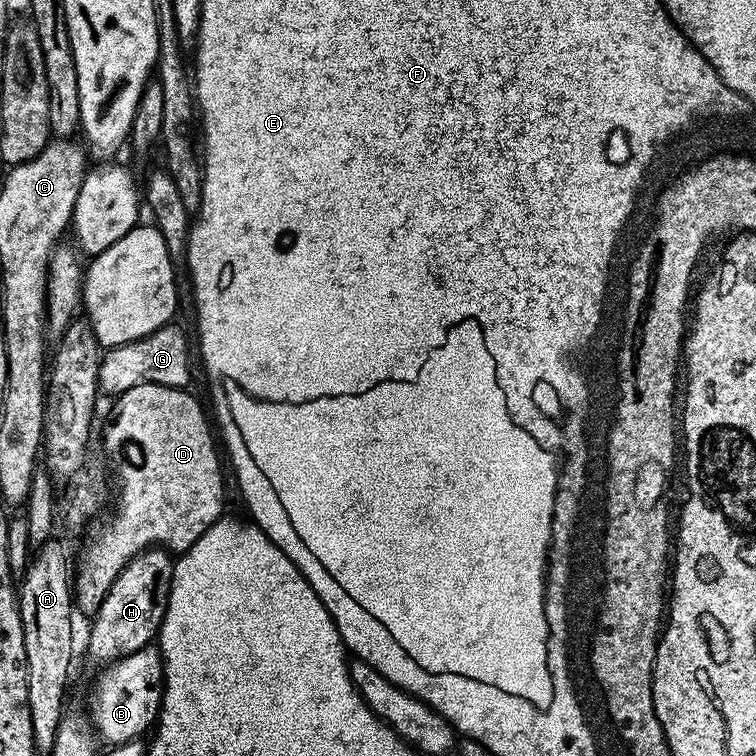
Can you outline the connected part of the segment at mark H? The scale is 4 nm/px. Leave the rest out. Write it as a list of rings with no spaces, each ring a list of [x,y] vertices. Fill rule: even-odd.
[[[154,547],[140,552],[119,572],[118,578],[111,584],[106,598],[103,599],[99,610],[92,618],[94,622],[88,636],[88,656],[92,661],[100,663],[100,666],[107,666],[122,657],[136,653],[155,641],[159,635],[161,623],[165,618],[166,606],[169,602],[174,564],[173,555],[167,549]]]

